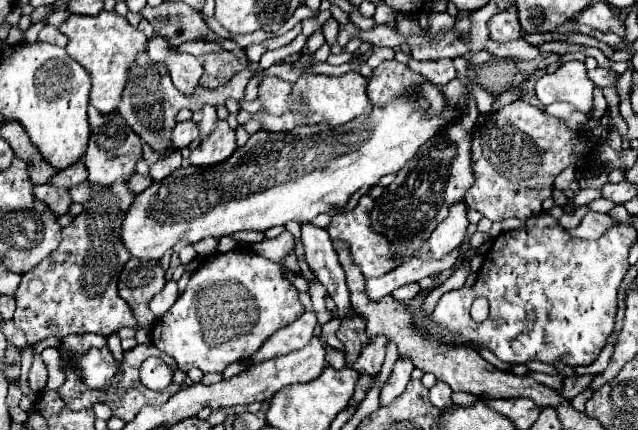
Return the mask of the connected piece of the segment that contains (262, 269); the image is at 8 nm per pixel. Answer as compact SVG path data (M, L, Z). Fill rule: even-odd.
M235 249L229 253L215 255L191 275L189 285L177 299L175 307L171 307L167 315L155 321L151 341L159 351L173 357L183 373L193 367L201 369L203 373L223 373L227 365L249 359L275 331L293 323L303 313L305 309L299 301L299 291L285 277L279 263L269 261L249 249Z

